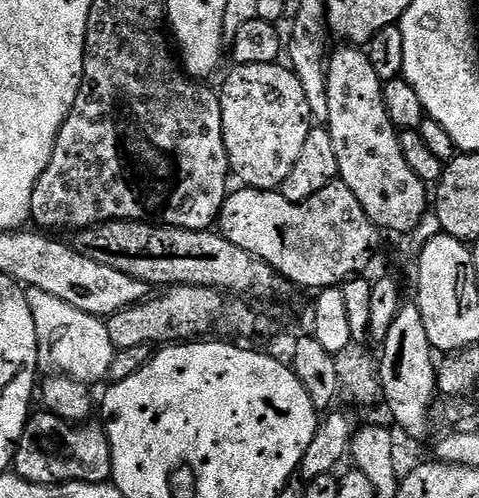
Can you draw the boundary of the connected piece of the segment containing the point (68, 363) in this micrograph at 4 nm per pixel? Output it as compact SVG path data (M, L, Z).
M30 289L26 296L32 309L32 321L36 321L39 364L47 372L67 375L87 385L105 380L115 352L112 337L108 337L106 319L84 313L76 309L76 305L68 305L68 301L60 301L60 297L52 297L52 293Z

